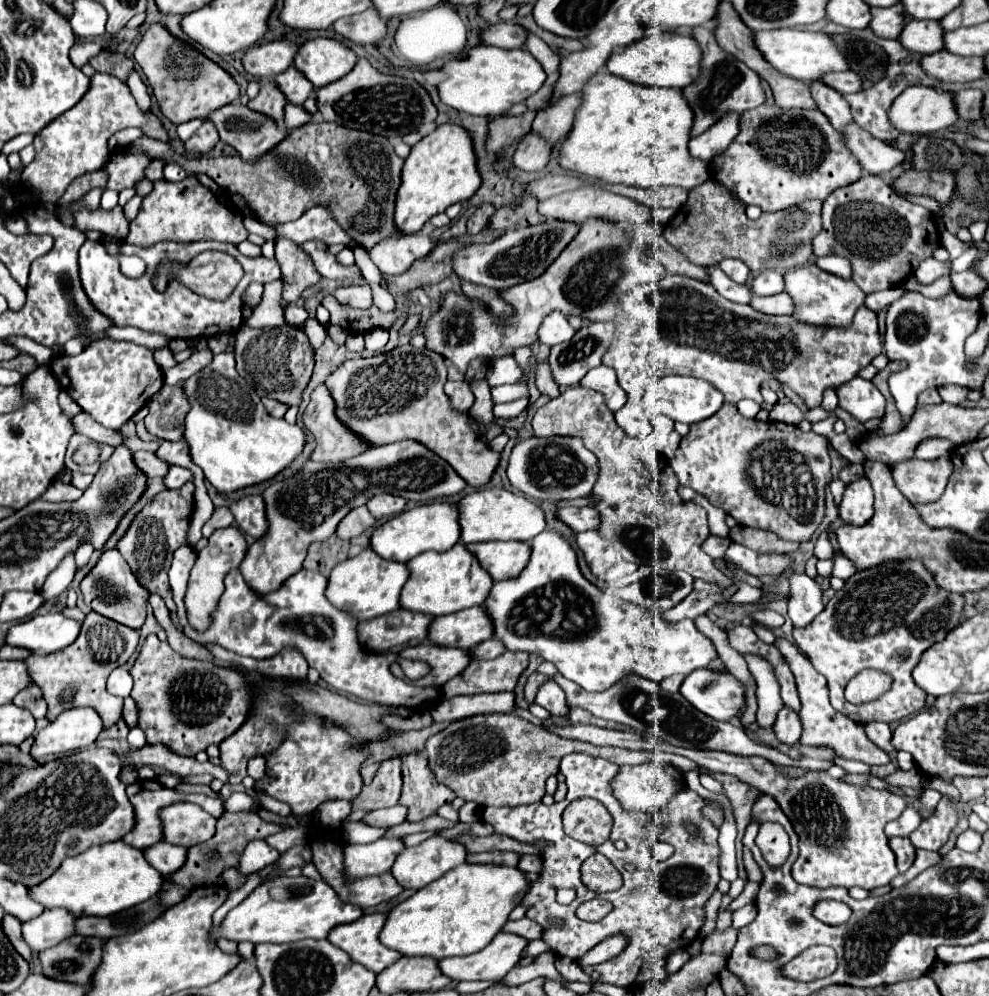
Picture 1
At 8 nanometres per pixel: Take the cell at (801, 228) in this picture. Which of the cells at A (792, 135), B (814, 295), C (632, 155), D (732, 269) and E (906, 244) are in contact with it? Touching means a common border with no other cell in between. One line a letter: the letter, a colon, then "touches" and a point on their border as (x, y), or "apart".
A: touches (728, 189)
B: touches (793, 268)
C: touches (700, 184)
D: touches (739, 260)
E: touches (820, 232)

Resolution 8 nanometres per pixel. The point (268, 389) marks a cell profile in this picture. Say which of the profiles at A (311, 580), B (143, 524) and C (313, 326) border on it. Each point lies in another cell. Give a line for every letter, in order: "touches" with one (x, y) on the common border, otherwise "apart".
A: apart
B: apart
C: touches (311, 346)

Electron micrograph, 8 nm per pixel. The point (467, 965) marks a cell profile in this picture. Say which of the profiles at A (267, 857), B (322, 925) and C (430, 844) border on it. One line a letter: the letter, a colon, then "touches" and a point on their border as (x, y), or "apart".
A: apart
B: apart
C: apart

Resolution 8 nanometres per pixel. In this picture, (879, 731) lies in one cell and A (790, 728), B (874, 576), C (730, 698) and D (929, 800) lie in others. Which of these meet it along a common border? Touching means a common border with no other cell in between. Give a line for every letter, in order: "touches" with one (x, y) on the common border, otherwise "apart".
A: apart
B: touches (876, 721)
C: apart
D: apart

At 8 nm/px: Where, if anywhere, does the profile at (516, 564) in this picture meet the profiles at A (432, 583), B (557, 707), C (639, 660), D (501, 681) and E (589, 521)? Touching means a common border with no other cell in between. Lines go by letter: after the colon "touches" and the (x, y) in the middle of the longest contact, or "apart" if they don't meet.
A: touches (478, 562)
B: apart
C: touches (521, 571)
D: apart
E: apart

